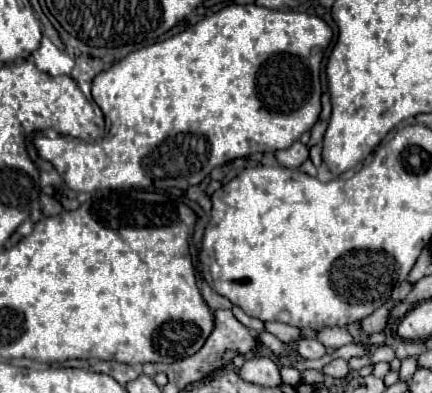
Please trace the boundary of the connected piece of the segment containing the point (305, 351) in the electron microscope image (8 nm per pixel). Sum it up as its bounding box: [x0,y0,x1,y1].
[295,338,325,358]

